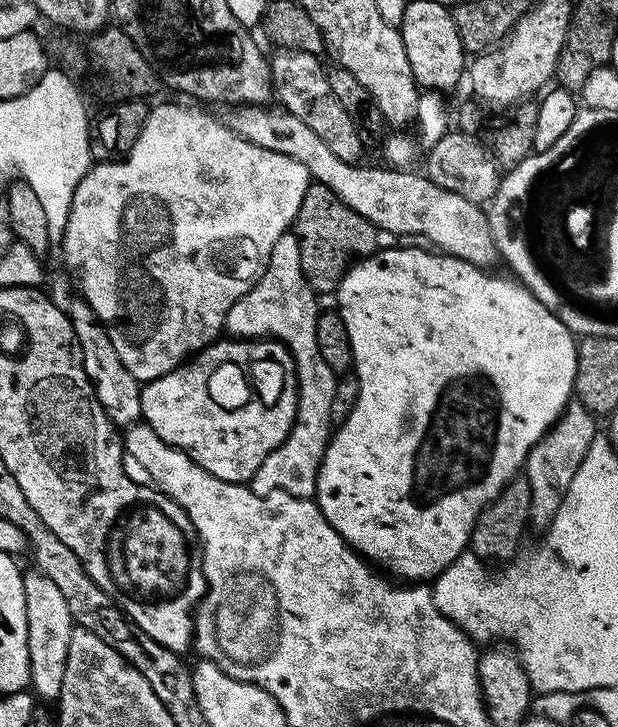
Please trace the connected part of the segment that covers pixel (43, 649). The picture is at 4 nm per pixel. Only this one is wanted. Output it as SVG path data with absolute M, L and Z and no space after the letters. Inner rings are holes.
M35 570L25 571L26 630L30 650L30 688L37 697L59 701L62 678L66 674L66 654L70 654L70 634L73 630L72 615L66 607L66 598L46 574ZM40 695L40 696L39 696Z

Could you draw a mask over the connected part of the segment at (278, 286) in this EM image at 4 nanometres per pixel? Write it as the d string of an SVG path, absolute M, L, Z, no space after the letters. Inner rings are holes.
M289 230L282 234L282 238L278 238L278 242L274 242L274 250L270 250L268 265L258 283L238 302L234 302L226 314L224 332L229 337L279 340L288 349L296 367L296 417L284 443L278 445L252 475L250 487L259 496L285 492L301 498L315 497L322 458L328 449L328 441L334 435L330 406L334 402L338 374L326 366L318 350L316 300L317 293L313 292L302 274L298 238L295 231Z

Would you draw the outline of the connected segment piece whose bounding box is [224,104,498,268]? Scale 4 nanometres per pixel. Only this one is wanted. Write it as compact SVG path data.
M258 104L235 105L224 118L232 132L272 153L285 154L302 163L309 177L333 190L346 206L370 221L379 231L396 236L424 236L443 255L458 257L483 268L498 258L487 213L469 199L448 191L427 176L388 166L376 168L342 161L330 146L297 115Z

